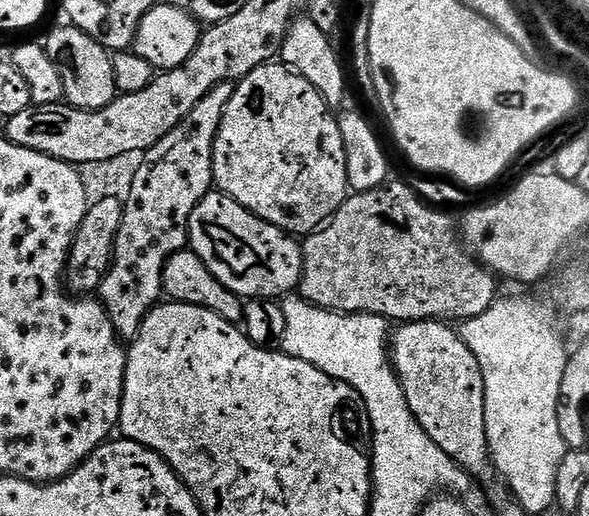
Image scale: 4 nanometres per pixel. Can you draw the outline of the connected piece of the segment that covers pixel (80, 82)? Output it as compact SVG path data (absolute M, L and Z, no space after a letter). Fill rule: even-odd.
M64 24L45 38L49 60L57 64L57 76L61 80L66 105L76 106L78 110L100 110L117 97L111 54L97 40L93 40L76 26Z

